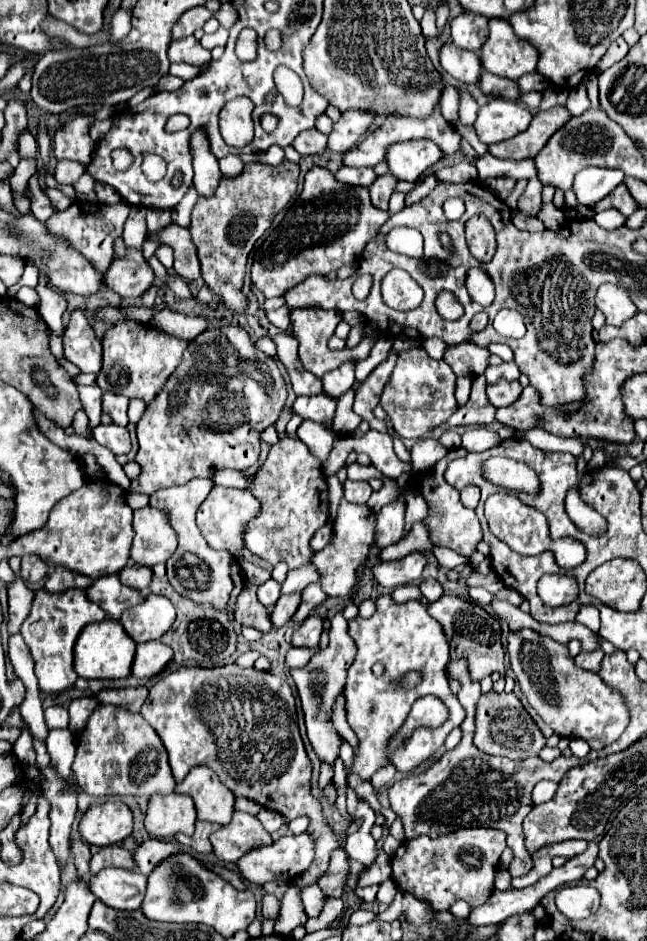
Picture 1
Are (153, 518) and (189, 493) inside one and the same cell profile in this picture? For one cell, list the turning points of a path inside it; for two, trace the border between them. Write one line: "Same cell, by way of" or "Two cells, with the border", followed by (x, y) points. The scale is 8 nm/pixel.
Two cells, with the border (150, 504), (151, 507), (158, 507), (168, 513), (170, 524), (173, 526), (178, 537), (177, 550), (169, 557), (166, 564)

